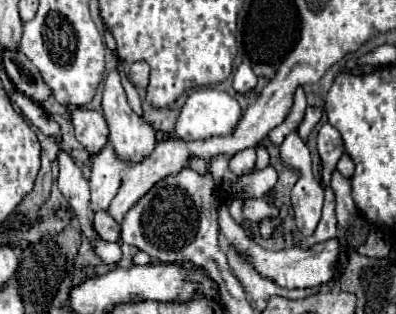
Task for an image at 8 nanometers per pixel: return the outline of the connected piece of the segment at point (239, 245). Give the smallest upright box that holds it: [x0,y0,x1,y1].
[216,198,340,288]

